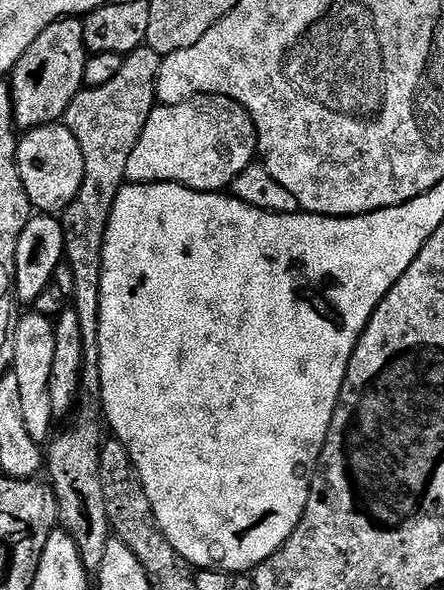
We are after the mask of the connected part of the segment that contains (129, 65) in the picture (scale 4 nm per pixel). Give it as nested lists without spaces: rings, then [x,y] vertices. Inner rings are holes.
[[[148,45],[139,46],[133,54],[123,59],[118,74],[102,88],[87,87],[74,96],[70,108],[62,119],[63,125],[74,132],[74,140],[78,140],[78,148],[82,148],[82,160],[86,164],[86,172],[82,180],[82,188],[78,196],[66,207],[62,215],[64,224],[64,257],[66,265],[74,276],[74,296],[72,302],[78,312],[78,320],[82,324],[84,337],[84,367],[80,377],[80,397],[71,415],[73,426],[64,431],[53,433],[46,446],[46,475],[58,500],[58,522],[64,531],[74,540],[78,552],[82,556],[82,564],[89,572],[100,569],[102,556],[106,553],[108,539],[113,537],[112,525],[106,516],[106,495],[102,492],[102,476],[100,475],[100,426],[102,430],[102,403],[100,401],[100,285],[102,284],[102,260],[104,259],[104,237],[110,224],[110,212],[114,208],[114,200],[118,192],[126,185],[126,163],[130,161],[130,152],[134,152],[134,144],[138,144],[138,136],[142,136],[142,128],[146,128],[146,120],[150,120],[150,112],[155,110],[156,81],[160,75],[162,57]]]

